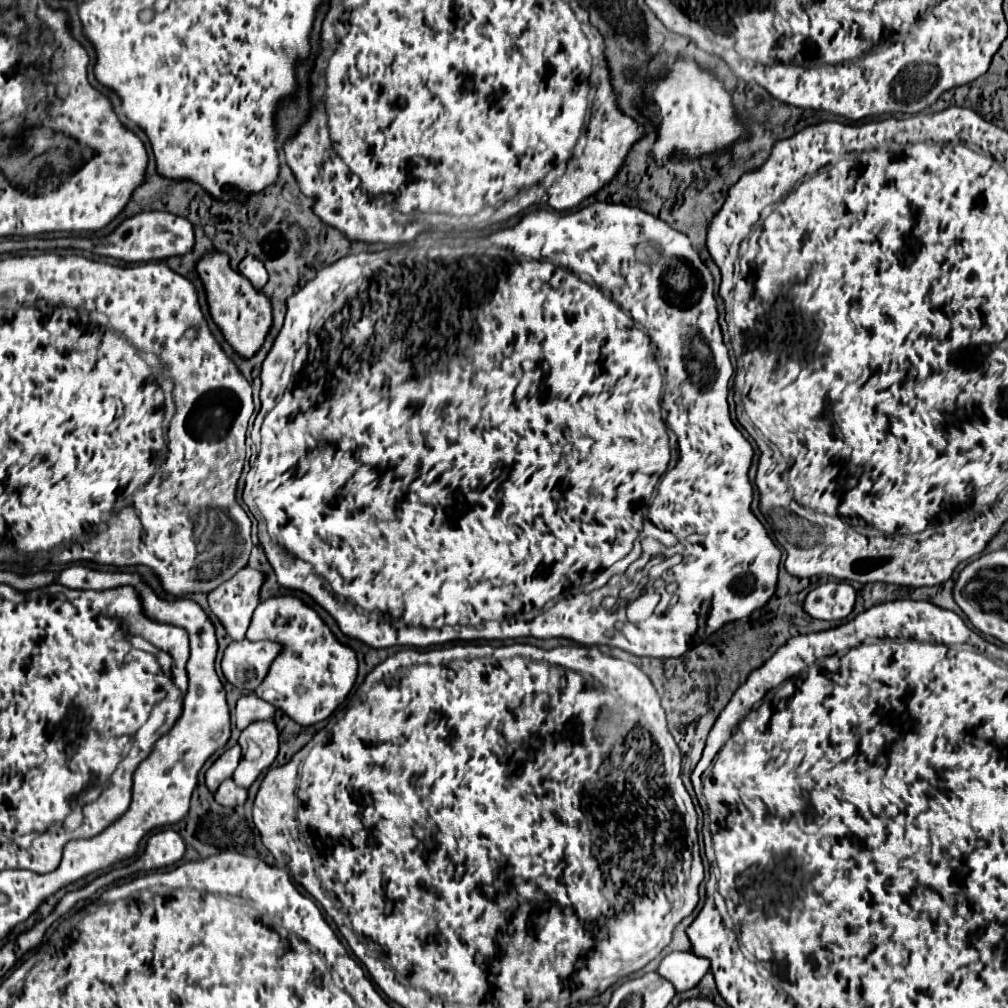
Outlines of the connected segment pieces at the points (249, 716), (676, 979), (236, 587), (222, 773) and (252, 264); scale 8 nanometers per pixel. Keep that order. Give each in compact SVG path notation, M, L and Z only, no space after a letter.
M242 694L236 702L236 726L238 730L244 730L256 720L274 720L274 712L276 708L260 700L256 694Z
M672 952L660 962L656 972L664 980L670 980L676 992L684 992L694 988L708 970L710 970L708 960L694 956L692 952Z
M244 568L208 594L210 610L218 616L232 640L244 638L252 612L260 602L258 594L262 584L264 574L260 570Z
M236 744L232 746L232 748L228 748L228 750L208 768L208 772L206 772L206 786L208 786L210 792L214 792L222 780L226 780L226 778L230 778L230 776L234 774L234 770L236 770L241 756L241 747L239 744Z
M246 256L246 258L238 264L238 272L240 272L242 276L246 276L246 278L252 282L252 286L258 288L258 290L268 282L268 272L266 272L264 264L262 264L258 258L254 258L254 256Z

